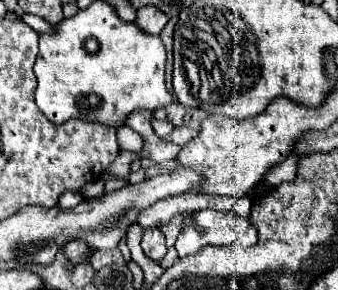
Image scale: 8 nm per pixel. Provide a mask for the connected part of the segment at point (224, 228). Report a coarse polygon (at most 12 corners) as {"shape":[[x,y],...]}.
{"shape":[[203,209],[183,227],[175,249],[257,243],[257,229],[231,211]]}

